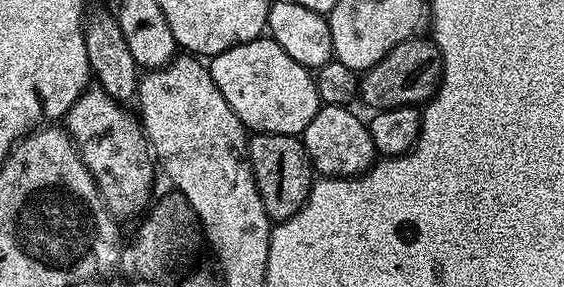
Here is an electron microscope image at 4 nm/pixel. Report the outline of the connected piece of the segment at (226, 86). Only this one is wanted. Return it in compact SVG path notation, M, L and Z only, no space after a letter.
M270 38L250 40L210 57L211 77L225 102L252 133L268 132L302 137L321 107L312 69L293 62Z

